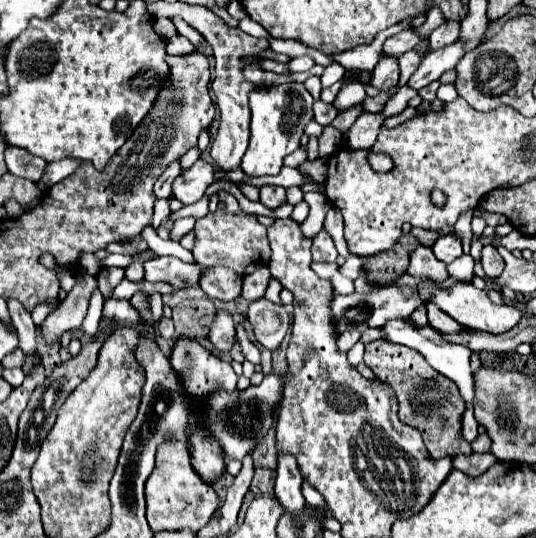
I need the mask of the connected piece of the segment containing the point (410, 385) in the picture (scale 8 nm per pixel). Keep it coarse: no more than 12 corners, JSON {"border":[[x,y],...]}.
{"border":[[366,344],[364,362],[396,392],[400,420],[432,458],[472,454],[454,382],[416,350]]}

